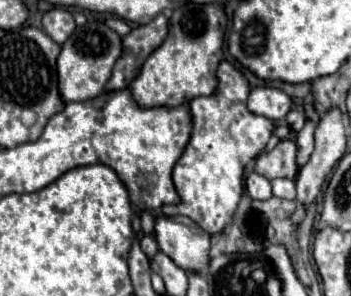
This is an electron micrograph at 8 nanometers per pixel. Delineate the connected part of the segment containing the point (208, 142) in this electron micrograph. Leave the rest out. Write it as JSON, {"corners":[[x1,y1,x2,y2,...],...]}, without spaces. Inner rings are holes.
{"corners":[[221,61,217,67,217,79,217,91,211,97,197,97,189,103,193,131,173,169,173,183,181,203,175,207,163,207,165,215,187,215,207,233,223,231,233,221,243,193,241,179,245,165,259,155,273,133,273,123,269,119,247,111,249,83,233,65]]}

